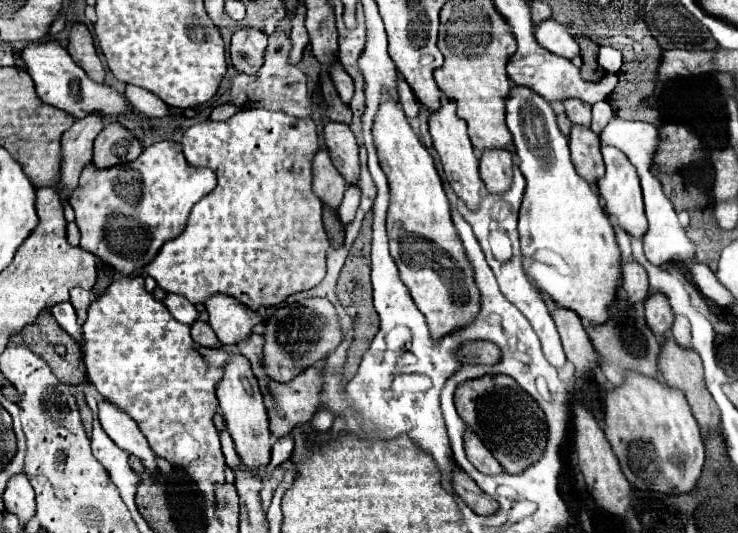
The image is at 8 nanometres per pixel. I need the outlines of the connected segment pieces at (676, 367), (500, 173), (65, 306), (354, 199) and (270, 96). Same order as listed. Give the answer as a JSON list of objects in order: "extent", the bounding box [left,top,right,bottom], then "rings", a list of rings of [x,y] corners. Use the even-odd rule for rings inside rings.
[{"extent":[658,338,720,432],"rings":[[[672,338],[664,340],[662,344],[662,350],[660,350],[660,358],[658,358],[658,368],[660,368],[660,374],[664,378],[664,382],[668,386],[674,386],[676,390],[684,392],[692,412],[694,412],[694,418],[698,420],[700,428],[704,432],[720,432],[720,410],[716,408],[710,392],[706,390],[706,384],[704,384],[704,372],[702,372],[702,360],[700,356],[694,352],[694,350],[684,350],[680,348]]]},{"extent":[480,148,512,194],"rings":[[[496,148],[480,156],[480,176],[492,194],[504,194],[512,186],[512,154]]]},{"extent":[50,302,82,344],"rings":[[[60,302],[60,304],[56,304],[54,308],[50,308],[50,312],[52,312],[52,316],[56,318],[56,322],[58,322],[72,338],[76,338],[76,340],[82,344],[82,332],[80,332],[80,326],[78,326],[78,322],[76,322],[76,312],[74,312],[72,304],[70,304],[70,302]]]},{"extent":[338,186,360,224],"rings":[[[348,186],[346,194],[344,194],[344,200],[342,200],[340,208],[338,208],[340,220],[344,224],[350,224],[354,220],[354,216],[356,216],[358,206],[360,206],[360,190],[358,190],[358,186]]]},{"extent":[230,30,310,116],"rings":[[[276,30],[270,36],[268,48],[266,48],[266,60],[262,68],[248,76],[240,72],[230,86],[230,102],[240,106],[240,108],[268,108],[268,110],[282,110],[288,112],[290,116],[310,116],[310,100],[308,100],[308,88],[306,88],[306,74],[298,68],[288,64],[288,54],[290,54],[292,42],[290,38]]]}]

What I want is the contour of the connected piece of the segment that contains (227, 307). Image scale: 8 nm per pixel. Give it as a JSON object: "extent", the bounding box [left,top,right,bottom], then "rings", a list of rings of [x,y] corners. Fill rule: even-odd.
{"extent":[206,294,262,344],"rings":[[[222,294],[220,296],[212,296],[206,302],[206,308],[208,308],[208,316],[210,316],[210,326],[212,326],[212,330],[216,332],[218,340],[222,344],[240,344],[240,340],[248,340],[248,336],[252,334],[252,328],[262,322],[258,312],[252,312],[250,308],[246,308],[238,300],[222,296]]]}

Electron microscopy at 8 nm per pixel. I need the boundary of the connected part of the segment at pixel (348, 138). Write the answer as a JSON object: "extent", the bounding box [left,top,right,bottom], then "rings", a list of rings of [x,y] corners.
{"extent":[324,122,360,184],"rings":[[[330,122],[324,126],[324,140],[332,158],[334,168],[342,174],[346,184],[358,184],[360,178],[360,158],[358,140],[346,124]]]}

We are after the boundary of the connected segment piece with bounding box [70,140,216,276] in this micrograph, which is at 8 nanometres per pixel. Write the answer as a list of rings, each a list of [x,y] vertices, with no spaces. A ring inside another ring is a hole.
[[[172,140],[156,142],[144,148],[134,162],[128,162],[124,166],[98,170],[92,164],[88,164],[82,170],[80,184],[70,198],[70,206],[76,212],[76,224],[82,234],[80,246],[128,276],[148,266],[156,258],[156,252],[160,252],[160,248],[168,240],[174,240],[176,236],[180,236],[180,232],[184,232],[192,206],[206,194],[210,194],[214,188],[216,188],[216,174],[210,168],[192,168],[184,160],[180,144]]]

